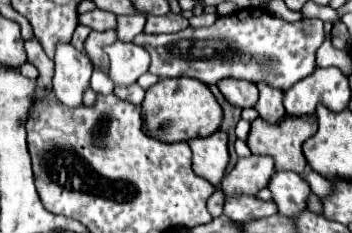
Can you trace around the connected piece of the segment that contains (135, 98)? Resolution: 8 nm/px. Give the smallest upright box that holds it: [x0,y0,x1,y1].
[114,83,144,105]

